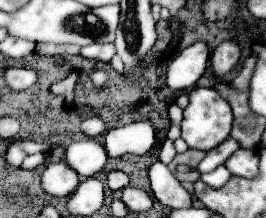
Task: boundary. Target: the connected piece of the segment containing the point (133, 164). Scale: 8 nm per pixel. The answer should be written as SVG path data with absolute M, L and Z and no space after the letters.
M153 146L149 150L149 154L143 154L143 156L125 154L121 158L111 158L111 160L107 160L107 166L117 166L117 170L125 170L127 174L131 174L133 186L149 190L149 184L147 184L147 166L153 164L157 158L159 158L157 156L157 146Z

